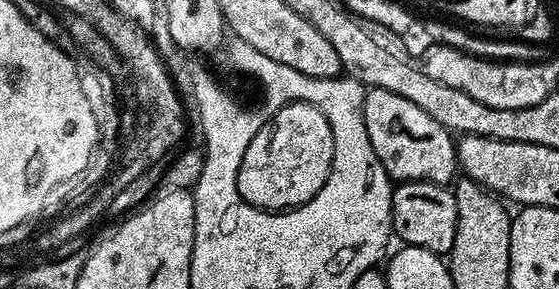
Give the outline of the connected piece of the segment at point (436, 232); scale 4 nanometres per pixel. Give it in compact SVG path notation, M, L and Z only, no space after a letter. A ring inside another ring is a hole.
M400 182L390 195L390 224L399 243L416 248L428 248L439 256L449 255L456 239L457 208L453 189L431 182Z

